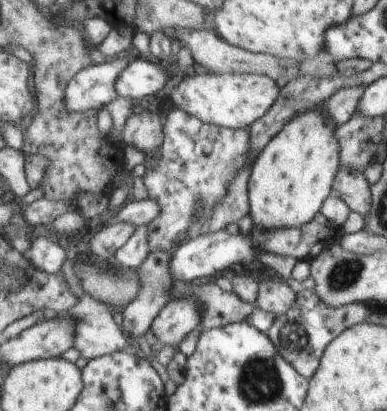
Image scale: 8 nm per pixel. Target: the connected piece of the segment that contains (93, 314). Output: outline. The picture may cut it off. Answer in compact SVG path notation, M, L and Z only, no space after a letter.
M87 294L86 301L82 299L76 309L58 315L72 315L76 319L76 348L89 360L127 350L130 337L116 323L107 303Z

